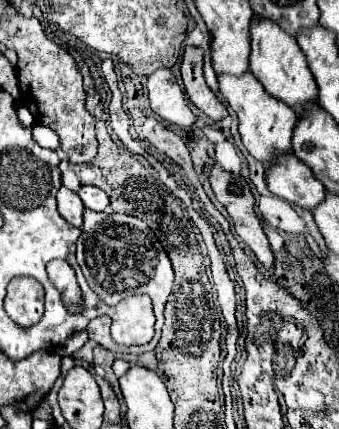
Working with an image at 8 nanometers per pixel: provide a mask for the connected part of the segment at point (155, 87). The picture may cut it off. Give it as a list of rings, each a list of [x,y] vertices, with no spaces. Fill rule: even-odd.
[[[158,69],[152,75],[148,75],[146,89],[150,107],[160,119],[174,123],[182,129],[190,129],[194,125],[196,117],[170,69]]]

